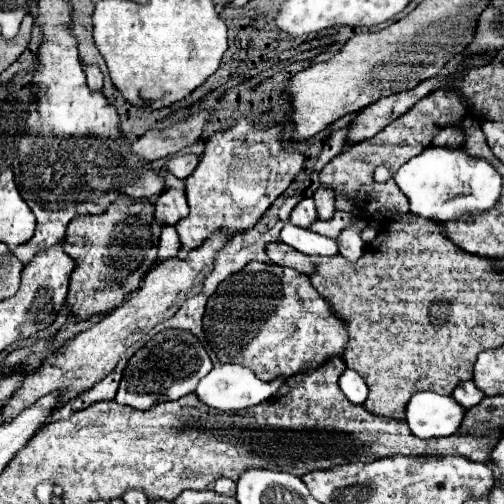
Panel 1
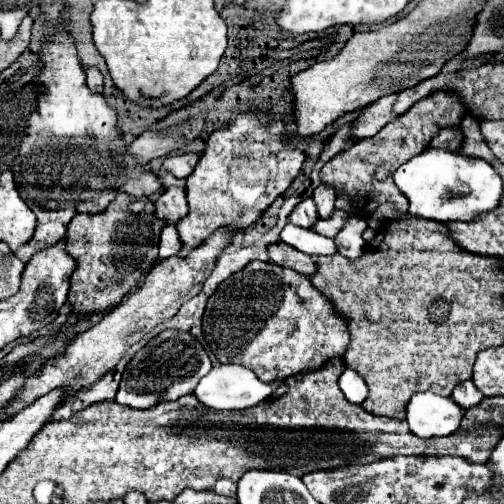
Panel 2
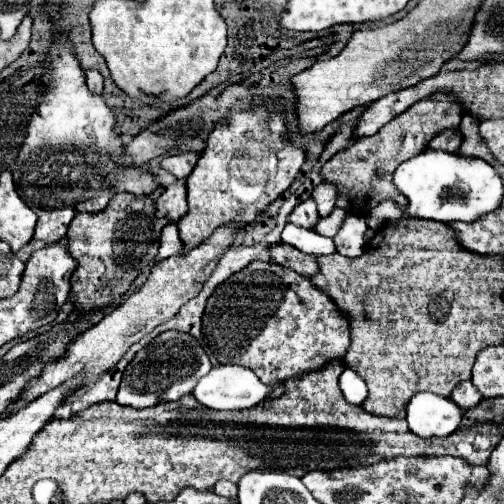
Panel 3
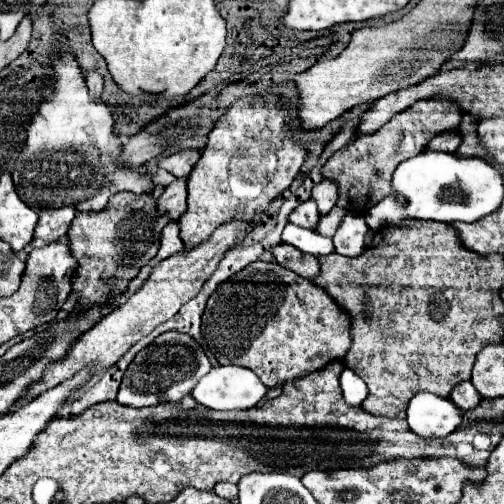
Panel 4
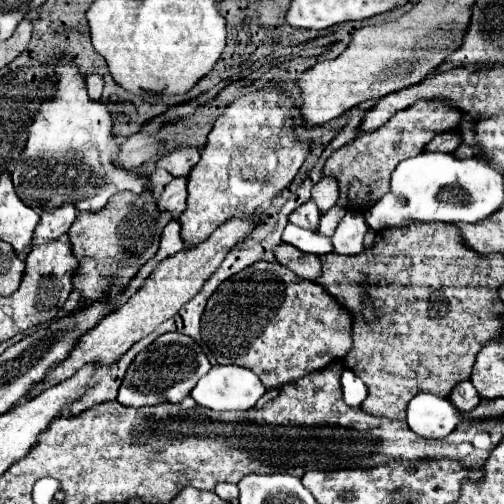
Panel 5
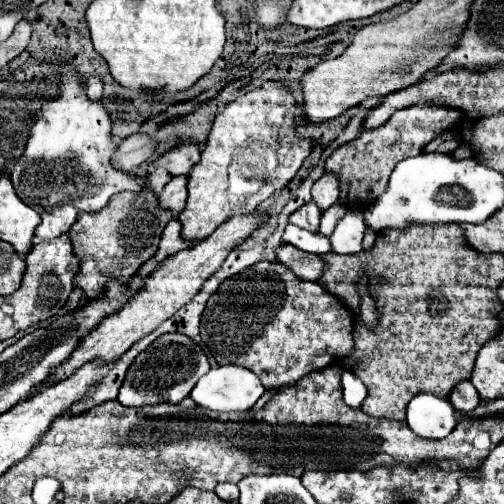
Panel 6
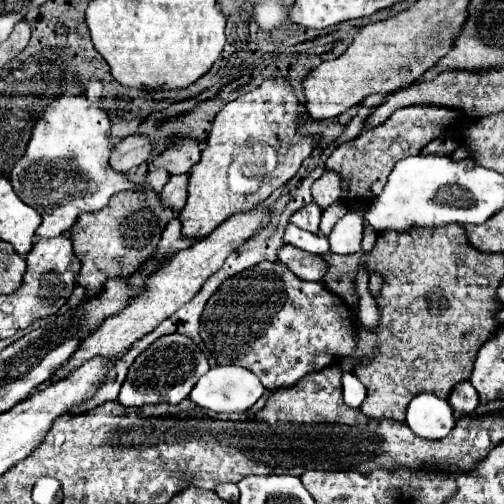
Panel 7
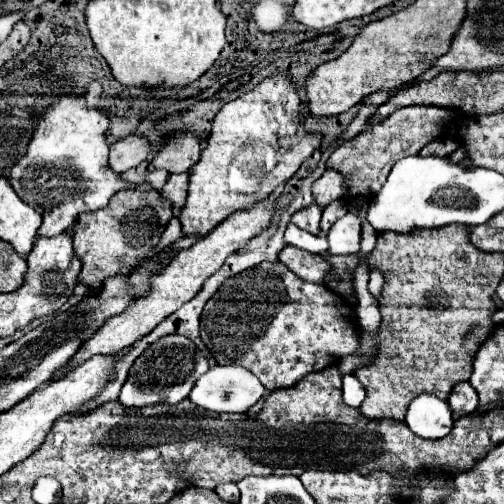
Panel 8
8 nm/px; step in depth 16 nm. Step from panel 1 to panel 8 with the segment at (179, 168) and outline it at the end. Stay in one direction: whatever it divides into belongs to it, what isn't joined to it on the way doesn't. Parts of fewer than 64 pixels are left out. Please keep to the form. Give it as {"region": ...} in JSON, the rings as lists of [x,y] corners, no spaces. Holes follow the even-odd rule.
{"region":[[[176,134],[168,138],[168,144],[154,156],[156,168],[166,168],[170,174],[182,174],[188,172],[198,160],[200,160],[202,140],[188,134]]]}

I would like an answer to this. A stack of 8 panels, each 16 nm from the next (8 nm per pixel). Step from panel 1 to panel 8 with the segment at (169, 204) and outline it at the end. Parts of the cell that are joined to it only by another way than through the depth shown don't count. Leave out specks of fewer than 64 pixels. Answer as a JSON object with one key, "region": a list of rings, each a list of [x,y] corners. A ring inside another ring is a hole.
{"region":[[[188,172],[184,174],[172,174],[166,182],[166,186],[162,188],[162,196],[164,200],[168,200],[168,204],[172,204],[174,214],[178,214],[184,204],[186,204],[186,190],[188,190]]]}

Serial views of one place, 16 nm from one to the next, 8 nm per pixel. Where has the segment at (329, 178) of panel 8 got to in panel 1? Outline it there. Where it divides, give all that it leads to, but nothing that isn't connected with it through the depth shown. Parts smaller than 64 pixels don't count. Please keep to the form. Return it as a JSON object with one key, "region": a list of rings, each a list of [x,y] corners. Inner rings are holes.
{"region":[[[318,188],[314,192],[314,202],[316,202],[316,210],[318,210],[320,220],[330,220],[334,216],[332,192],[324,192],[324,188]]]}

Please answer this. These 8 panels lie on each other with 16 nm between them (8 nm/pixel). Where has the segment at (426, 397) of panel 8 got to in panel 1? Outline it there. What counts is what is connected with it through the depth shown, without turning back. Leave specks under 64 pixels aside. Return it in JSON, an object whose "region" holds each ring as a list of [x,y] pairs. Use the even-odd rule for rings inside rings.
{"region":[[[416,392],[408,402],[406,422],[410,426],[410,432],[422,440],[444,438],[444,436],[452,436],[458,432],[464,412],[466,410],[452,396],[440,396],[436,392]]]}

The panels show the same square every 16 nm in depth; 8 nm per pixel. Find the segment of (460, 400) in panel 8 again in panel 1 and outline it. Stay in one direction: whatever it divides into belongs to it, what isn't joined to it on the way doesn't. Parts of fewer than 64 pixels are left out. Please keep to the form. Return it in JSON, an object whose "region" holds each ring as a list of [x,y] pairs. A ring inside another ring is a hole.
{"region":[[[470,380],[470,382],[462,382],[462,384],[458,384],[452,396],[456,398],[456,402],[458,402],[460,406],[464,406],[464,408],[472,408],[472,406],[476,406],[476,404],[484,398],[484,392],[478,390],[476,384]]]}

